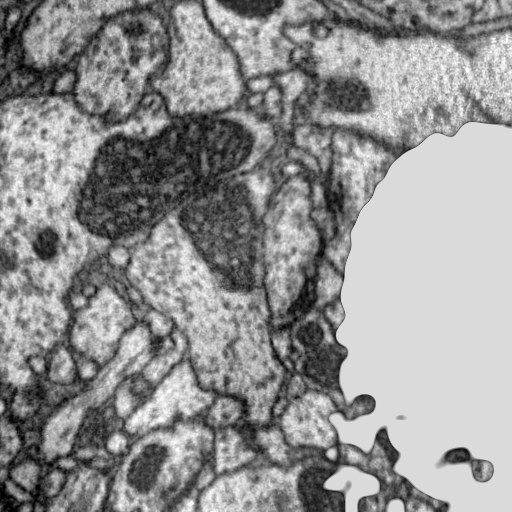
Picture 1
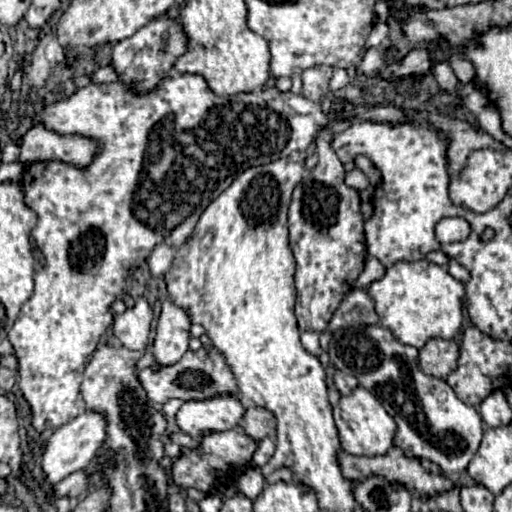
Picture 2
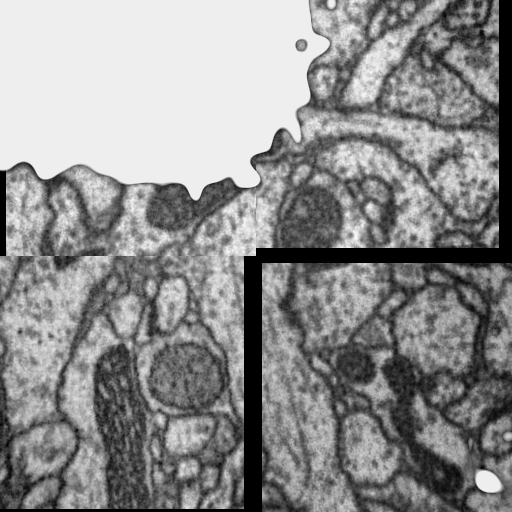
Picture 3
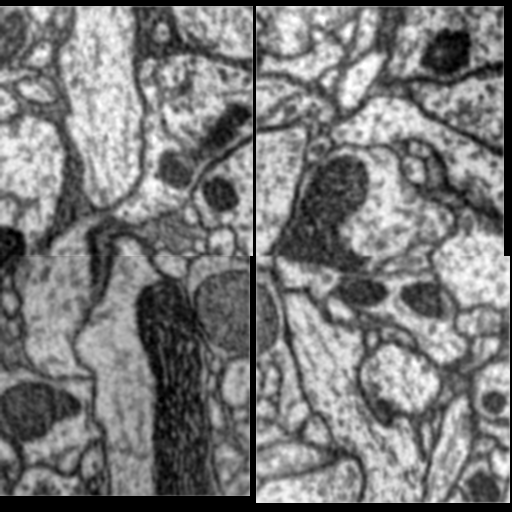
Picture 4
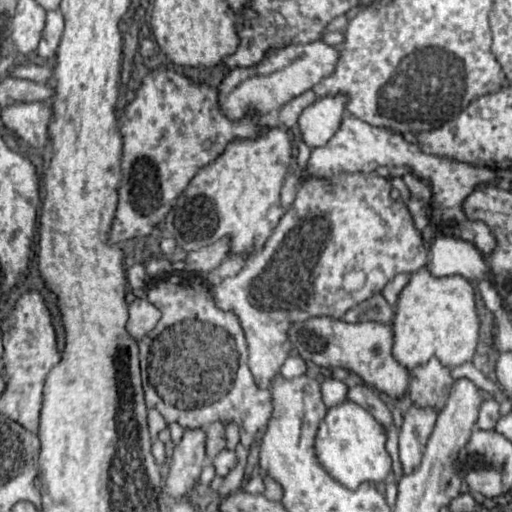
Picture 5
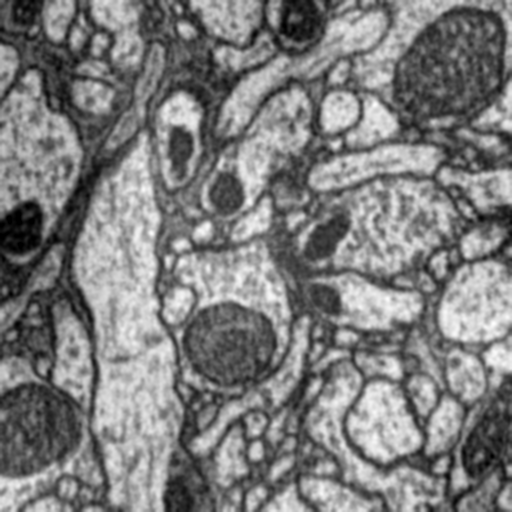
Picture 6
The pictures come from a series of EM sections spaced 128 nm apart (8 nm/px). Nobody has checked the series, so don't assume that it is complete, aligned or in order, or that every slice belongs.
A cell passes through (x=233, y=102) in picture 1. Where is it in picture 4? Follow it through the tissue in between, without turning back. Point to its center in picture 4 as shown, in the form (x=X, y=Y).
(x=211, y=12)

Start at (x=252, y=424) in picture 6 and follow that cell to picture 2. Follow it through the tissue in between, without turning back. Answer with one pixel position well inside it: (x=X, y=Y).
(x=259, y=423)

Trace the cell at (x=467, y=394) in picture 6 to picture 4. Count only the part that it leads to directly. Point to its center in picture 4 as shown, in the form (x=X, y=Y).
(x=479, y=321)

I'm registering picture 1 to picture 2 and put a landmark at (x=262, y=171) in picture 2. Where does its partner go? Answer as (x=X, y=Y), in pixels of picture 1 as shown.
(x=215, y=187)

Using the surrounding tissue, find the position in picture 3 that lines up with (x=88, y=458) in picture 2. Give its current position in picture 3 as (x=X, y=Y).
(x=76, y=460)

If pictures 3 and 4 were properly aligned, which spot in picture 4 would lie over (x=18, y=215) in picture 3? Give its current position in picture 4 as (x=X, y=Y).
(x=31, y=177)

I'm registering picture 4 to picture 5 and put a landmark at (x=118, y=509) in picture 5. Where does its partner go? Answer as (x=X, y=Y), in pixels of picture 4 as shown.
(x=166, y=451)

